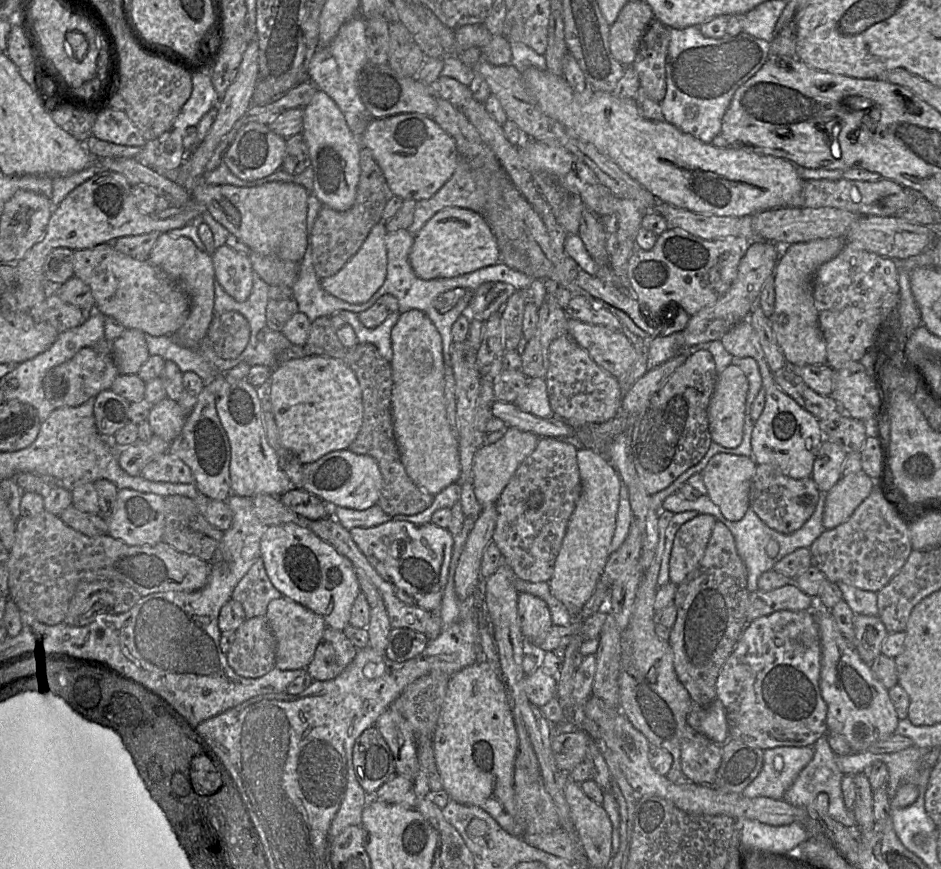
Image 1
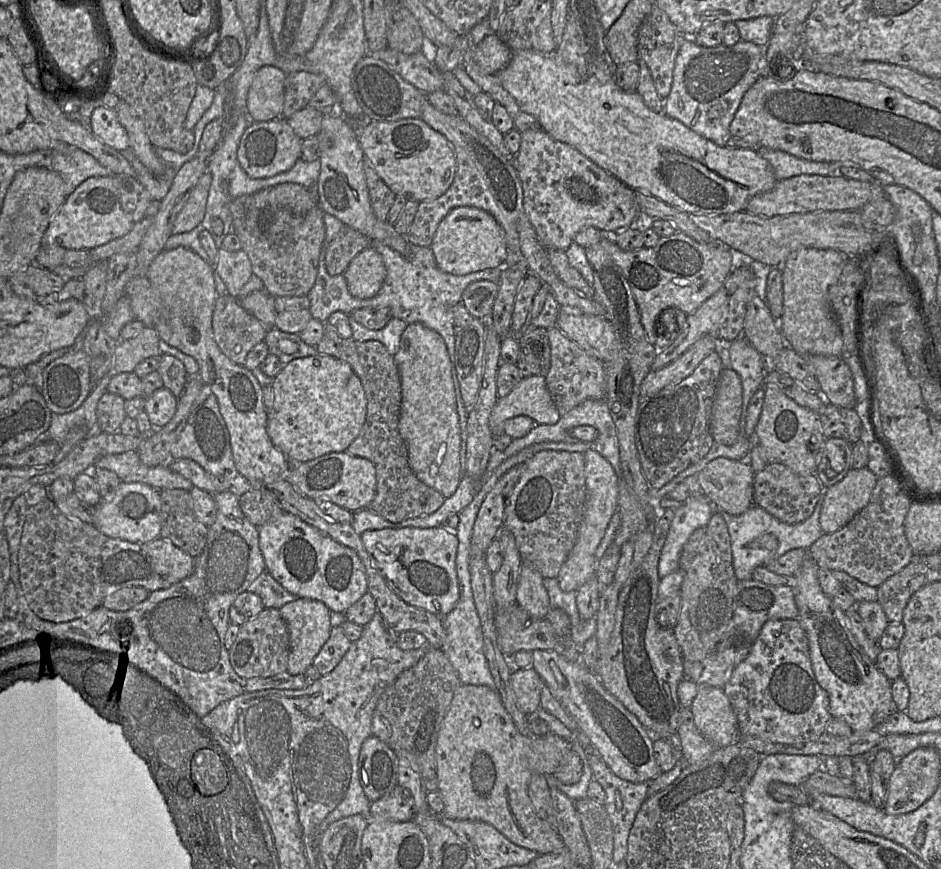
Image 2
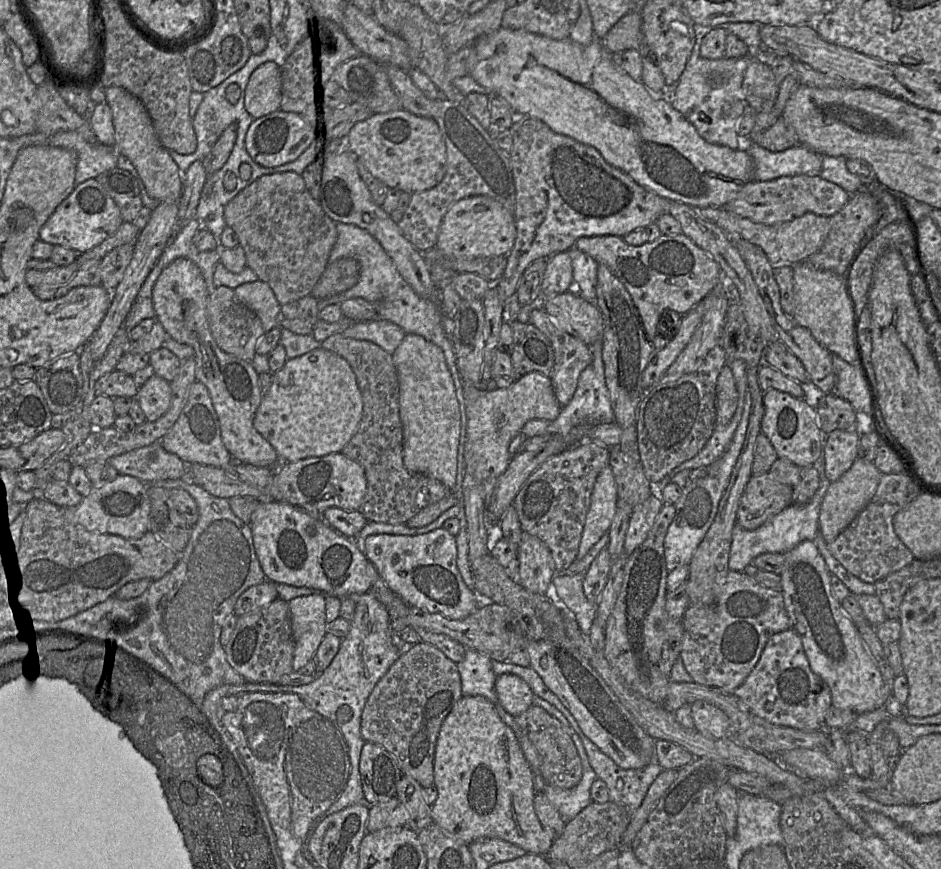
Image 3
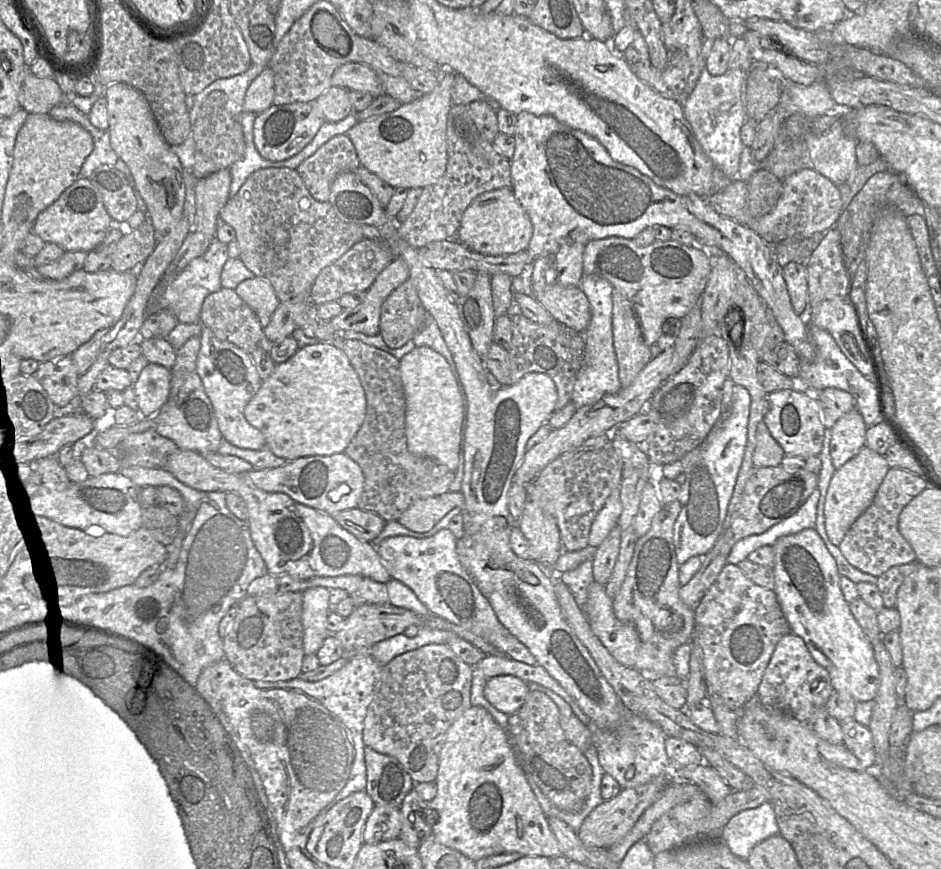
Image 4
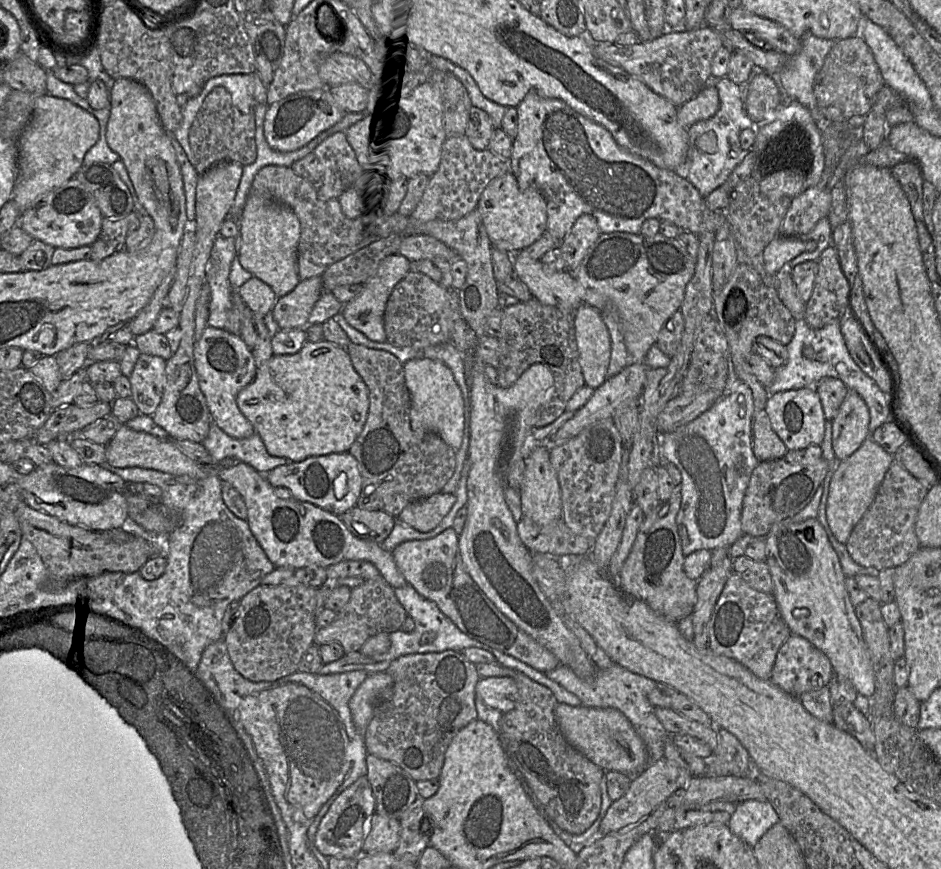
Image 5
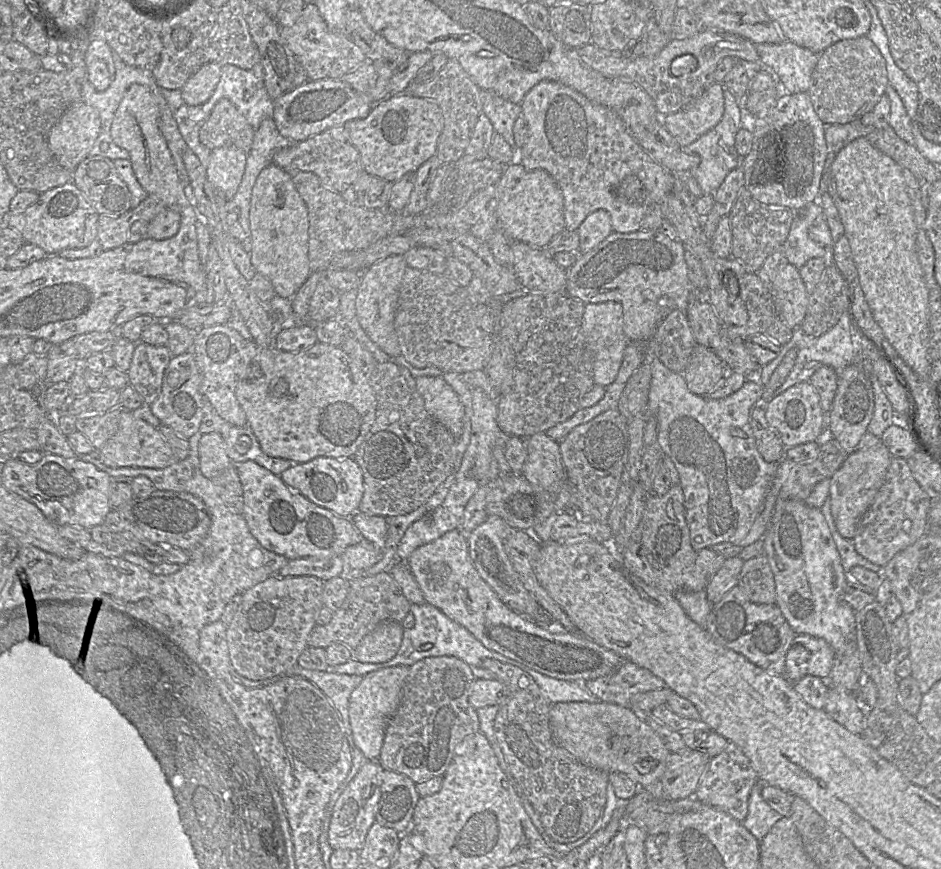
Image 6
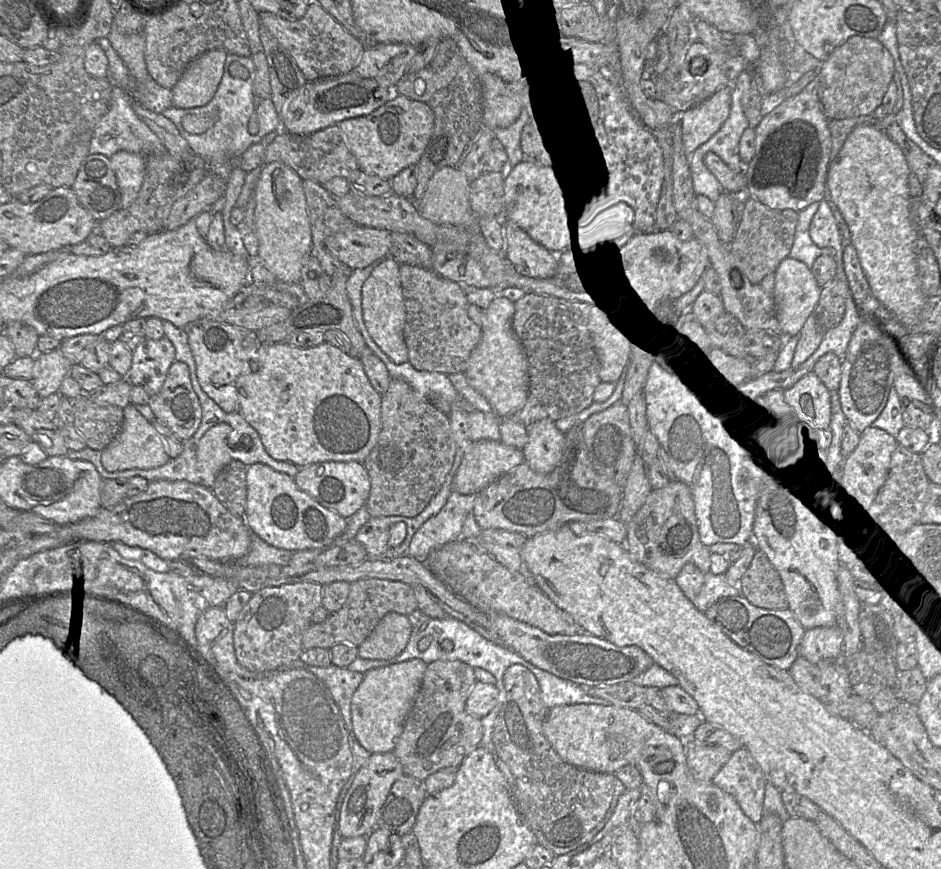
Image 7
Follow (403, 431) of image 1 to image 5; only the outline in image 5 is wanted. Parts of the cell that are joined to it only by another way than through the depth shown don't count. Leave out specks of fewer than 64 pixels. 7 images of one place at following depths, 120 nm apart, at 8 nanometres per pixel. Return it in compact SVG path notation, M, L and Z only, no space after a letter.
M428 358L404 363L405 383L410 393L410 424L416 434L434 432L458 451L464 435L464 400L453 373L443 362Z

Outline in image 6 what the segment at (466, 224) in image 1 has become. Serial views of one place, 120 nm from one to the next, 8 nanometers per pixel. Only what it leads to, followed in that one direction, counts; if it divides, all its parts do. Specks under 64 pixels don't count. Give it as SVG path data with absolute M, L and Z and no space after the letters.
M515 150L512 162L505 165L496 184L498 227L506 236L511 241L545 248L554 236L565 230L563 204L562 191L554 178L543 169L525 169Z

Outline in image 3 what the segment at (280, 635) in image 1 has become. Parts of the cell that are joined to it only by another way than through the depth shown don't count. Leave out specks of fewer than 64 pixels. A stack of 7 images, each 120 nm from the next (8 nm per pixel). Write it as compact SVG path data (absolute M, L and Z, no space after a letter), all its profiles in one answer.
M310 594L288 601L294 640L294 671L300 670L312 659L327 633L326 596Z

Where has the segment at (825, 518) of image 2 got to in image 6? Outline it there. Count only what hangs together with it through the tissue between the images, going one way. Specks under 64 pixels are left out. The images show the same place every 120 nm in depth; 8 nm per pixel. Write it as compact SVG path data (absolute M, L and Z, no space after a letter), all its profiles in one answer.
M867 432L857 449L848 454L841 467L830 478L831 514L842 537L854 538L860 519L869 509L884 483L891 458L881 437Z

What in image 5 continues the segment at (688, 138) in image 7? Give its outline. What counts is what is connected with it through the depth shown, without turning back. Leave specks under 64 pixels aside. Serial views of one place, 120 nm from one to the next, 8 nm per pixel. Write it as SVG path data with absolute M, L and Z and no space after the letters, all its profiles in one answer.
M708 84L695 97L678 107L678 121L689 129L694 123L711 118L718 111L719 105L717 88L714 84Z

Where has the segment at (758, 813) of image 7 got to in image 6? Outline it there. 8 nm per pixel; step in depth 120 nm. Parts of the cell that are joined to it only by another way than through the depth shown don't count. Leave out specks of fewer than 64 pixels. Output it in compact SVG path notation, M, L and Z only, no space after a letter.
M728 742L720 754L710 757L707 768L693 796L705 805L721 810L738 822L742 822L748 812L748 800L751 790L757 782L757 773L749 759L736 744Z

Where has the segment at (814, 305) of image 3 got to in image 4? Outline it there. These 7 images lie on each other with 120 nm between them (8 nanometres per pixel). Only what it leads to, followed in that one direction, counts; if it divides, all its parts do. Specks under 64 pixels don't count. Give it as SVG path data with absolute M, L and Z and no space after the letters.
M848 299L827 300L816 307L808 307L806 317L812 324L828 331L853 365L879 389L881 388L881 379L875 360L868 347L856 310Z

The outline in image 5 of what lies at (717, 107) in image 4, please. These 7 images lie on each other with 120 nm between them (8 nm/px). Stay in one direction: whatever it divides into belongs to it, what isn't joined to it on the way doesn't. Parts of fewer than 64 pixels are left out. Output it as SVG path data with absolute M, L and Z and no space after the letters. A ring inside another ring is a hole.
M727 76L712 79L709 84L714 84L718 90L719 109L711 118L698 121L688 129L689 149L685 169L676 170L681 176L687 178L704 198L721 186L728 179L733 169L741 162L745 151L740 145L740 132L749 126L754 126L745 112L739 85ZM709 131L713 131L717 139L717 150L713 153L702 152L697 148L698 138Z

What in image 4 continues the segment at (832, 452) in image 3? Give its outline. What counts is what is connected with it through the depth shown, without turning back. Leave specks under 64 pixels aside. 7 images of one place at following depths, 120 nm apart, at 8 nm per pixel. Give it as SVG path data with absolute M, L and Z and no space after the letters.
M857 408L844 414L833 426L830 453L836 470L866 446L867 428Z

